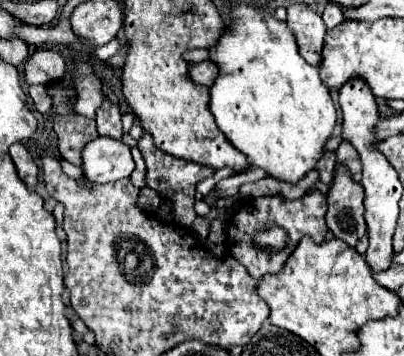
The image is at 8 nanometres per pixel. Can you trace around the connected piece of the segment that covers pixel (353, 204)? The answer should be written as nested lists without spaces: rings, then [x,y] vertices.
[[[341,163],[333,169],[333,183],[327,193],[329,211],[325,215],[329,231],[355,247],[365,235],[365,207],[363,207],[363,187],[351,179],[351,171]]]

